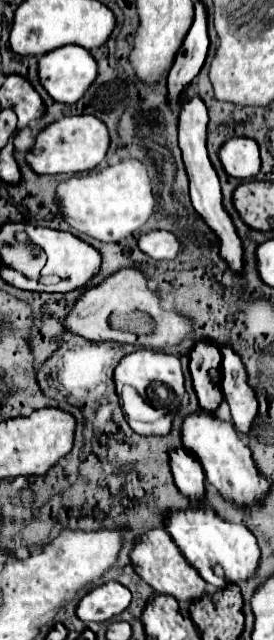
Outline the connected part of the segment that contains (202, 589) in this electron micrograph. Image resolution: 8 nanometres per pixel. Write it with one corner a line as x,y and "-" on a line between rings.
152,529
148,533
144,533
138,541
138,545
132,549
130,553
134,569
138,571
138,575
160,595
170,595
174,597
182,607
188,607
192,601
200,599
206,595
206,581
196,573
196,569
192,569
192,565
184,559
184,555
180,553
180,549
176,547
176,543
172,541
172,537
168,535
168,531
164,529

